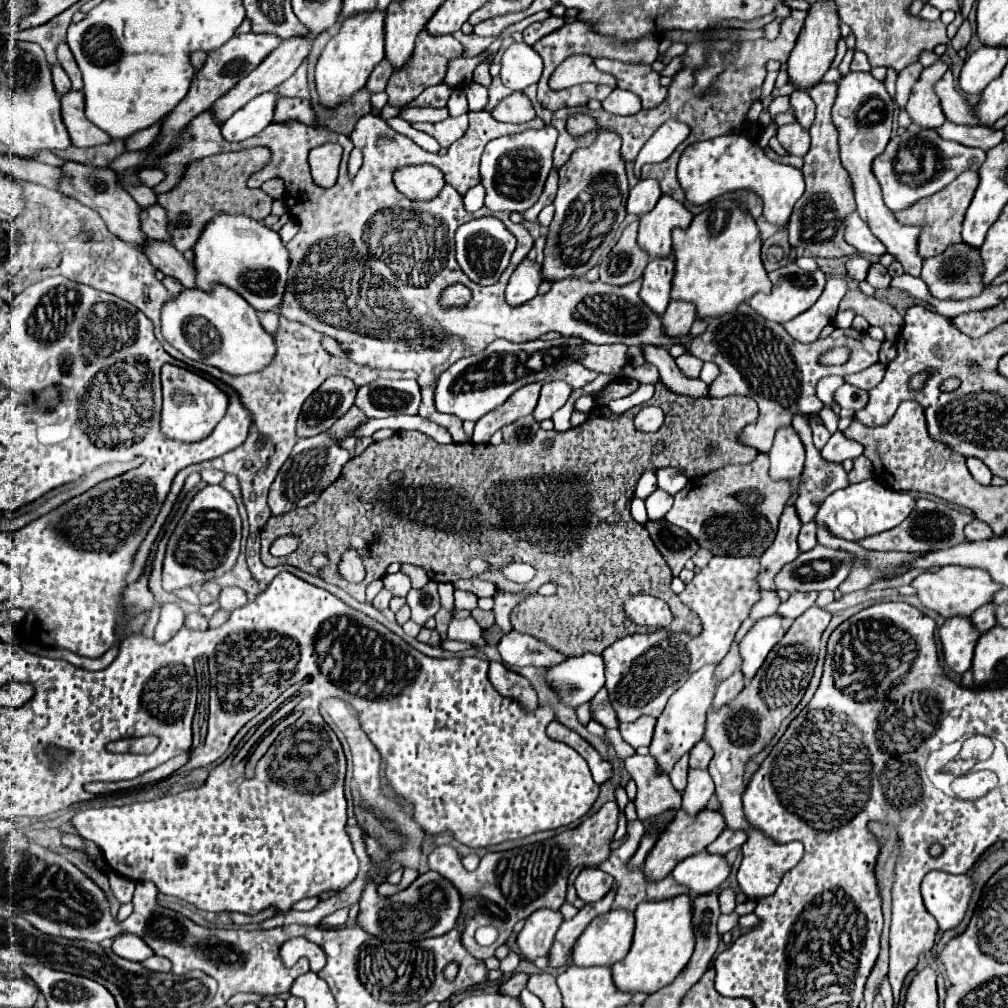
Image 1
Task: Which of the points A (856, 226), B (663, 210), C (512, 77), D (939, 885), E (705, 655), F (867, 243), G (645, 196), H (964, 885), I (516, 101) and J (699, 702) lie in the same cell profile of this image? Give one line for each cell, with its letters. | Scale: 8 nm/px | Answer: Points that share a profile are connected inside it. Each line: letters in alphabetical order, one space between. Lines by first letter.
A F
B
C
D H
E
G
I
J

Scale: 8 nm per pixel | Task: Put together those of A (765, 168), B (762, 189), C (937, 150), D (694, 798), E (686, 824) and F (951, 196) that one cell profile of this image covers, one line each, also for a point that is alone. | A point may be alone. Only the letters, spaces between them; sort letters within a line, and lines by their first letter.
A B
C
D
E
F

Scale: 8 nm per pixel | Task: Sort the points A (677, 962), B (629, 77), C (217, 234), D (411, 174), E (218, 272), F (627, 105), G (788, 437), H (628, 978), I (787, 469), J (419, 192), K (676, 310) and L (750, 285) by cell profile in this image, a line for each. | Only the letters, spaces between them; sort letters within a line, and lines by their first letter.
A H
B
C E
D J
F
G I
K
L

